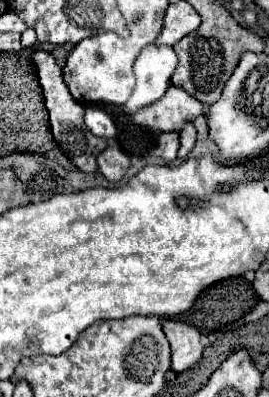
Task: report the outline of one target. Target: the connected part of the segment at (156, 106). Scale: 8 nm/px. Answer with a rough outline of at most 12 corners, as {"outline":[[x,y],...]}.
{"outline":[[171,85],[131,117],[167,133],[203,113],[201,101]]}

